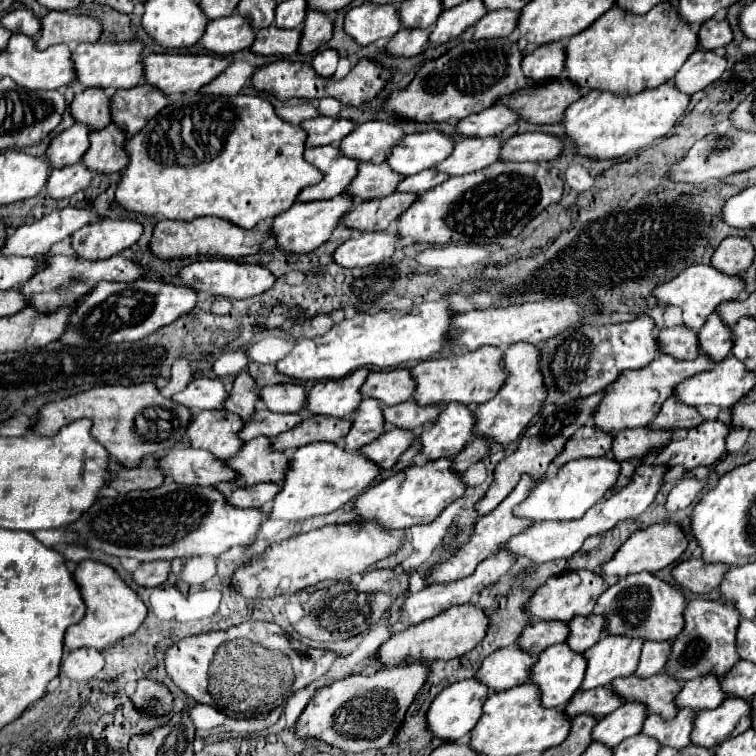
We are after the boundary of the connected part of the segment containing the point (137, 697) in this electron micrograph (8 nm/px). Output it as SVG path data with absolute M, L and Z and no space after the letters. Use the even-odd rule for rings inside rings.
M142 678L136 686L136 692L130 698L132 698L136 708L140 708L142 712L146 712L150 716L164 718L172 712L170 690L158 682L150 680L150 678Z

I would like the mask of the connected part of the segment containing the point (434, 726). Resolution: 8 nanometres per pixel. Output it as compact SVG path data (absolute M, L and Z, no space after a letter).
M460 680L442 690L428 710L428 726L442 740L460 740L468 734L482 714L482 704L490 690L482 682Z

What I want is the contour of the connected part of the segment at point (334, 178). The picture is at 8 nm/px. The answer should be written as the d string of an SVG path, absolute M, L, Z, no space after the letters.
M318 146L318 148L306 148L304 158L318 166L318 170L324 172L322 182L318 182L316 186L308 186L300 192L298 200L300 202L312 202L312 200L328 200L334 198L338 194L342 194L352 178L356 178L356 170L358 164L354 158L348 158L340 152L338 146Z

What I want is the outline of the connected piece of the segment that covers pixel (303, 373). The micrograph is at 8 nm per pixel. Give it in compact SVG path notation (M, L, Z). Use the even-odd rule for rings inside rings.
M448 296L446 298L438 298L432 302L422 302L422 304L414 304L406 310L386 310L386 312L378 312L378 314L366 314L366 312L358 312L354 318L348 318L340 324L336 324L326 336L322 338L298 338L292 352L286 354L282 360L276 362L276 370L284 376L290 376L294 380L338 380L344 378L348 374L352 374L358 368L380 368L380 370L390 370L390 368L398 368L406 362L414 362L414 360L428 360L438 356L440 348L448 342L448 322L450 322L450 312L448 312Z

